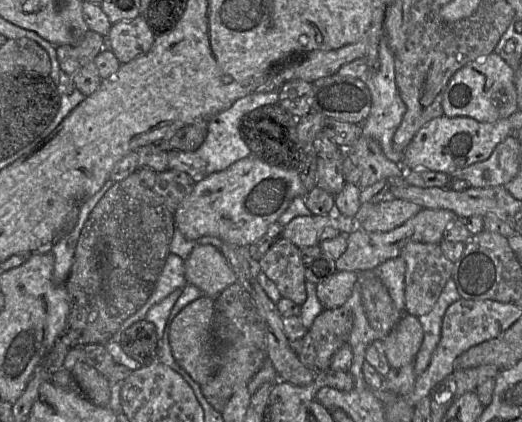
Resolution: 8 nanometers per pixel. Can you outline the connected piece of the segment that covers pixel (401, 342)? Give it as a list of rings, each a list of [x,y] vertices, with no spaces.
[[[404,313],[402,318],[383,339],[384,352],[391,368],[413,363],[424,338],[418,317]]]

